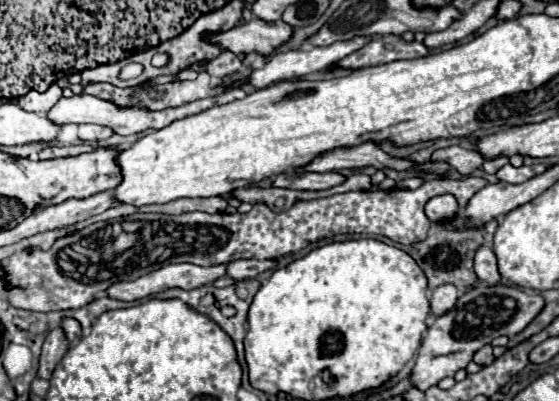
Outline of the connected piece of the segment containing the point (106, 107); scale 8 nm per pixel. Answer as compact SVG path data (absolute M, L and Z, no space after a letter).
M230 89L222 95L216 95L216 97L208 97L208 99L198 99L198 101L192 101L192 103L186 103L186 105L180 105L180 107L168 107L168 109L162 109L162 111L150 111L150 109L142 109L142 107L136 107L136 105L130 105L130 107L118 107L114 105L114 101L106 101L106 99L98 99L98 97L92 97L92 95L74 95L70 99L60 99L50 111L46 117L50 117L50 121L58 123L58 125L64 125L64 123L98 123L98 125L106 125L110 127L114 133L118 135L132 135L132 133L142 133L142 131L154 131L154 129L164 129L166 125L170 125L172 121L180 121L182 117L190 117L190 115L198 115L206 109L212 109L214 105L226 105L230 101L236 101L236 99L242 99L246 97L246 93L242 89Z

